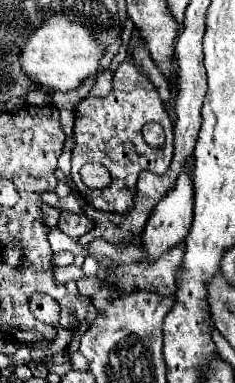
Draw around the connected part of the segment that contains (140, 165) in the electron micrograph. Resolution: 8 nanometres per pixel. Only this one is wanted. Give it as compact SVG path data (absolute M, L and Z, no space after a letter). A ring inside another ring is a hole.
M125 60L113 78L113 90L107 98L85 98L75 108L75 128L73 128L75 146L71 150L71 180L77 184L77 190L97 210L105 212L129 212L137 192L137 176L141 170L149 170L161 174L169 170L173 158L173 122L163 108L163 102L155 90L155 86L129 62ZM147 122L159 122L165 128L167 142L163 148L151 148L143 136L141 128ZM87 162L99 162L105 166L112 176L112 183L105 190L91 190L83 184L79 176L79 168Z

